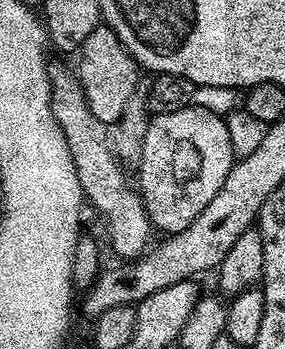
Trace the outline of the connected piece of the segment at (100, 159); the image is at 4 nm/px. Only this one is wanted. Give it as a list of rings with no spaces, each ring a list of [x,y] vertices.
[[[65,64],[52,66],[51,72],[51,105],[50,109],[73,157],[77,177],[81,181],[83,198],[103,214],[107,222],[107,231],[111,234],[111,247],[119,257],[138,257],[148,250],[152,242],[153,228],[143,196],[127,180],[125,168],[115,154],[113,135],[108,124],[103,123],[93,114],[93,109],[85,101],[85,89],[79,84],[79,76]]]

